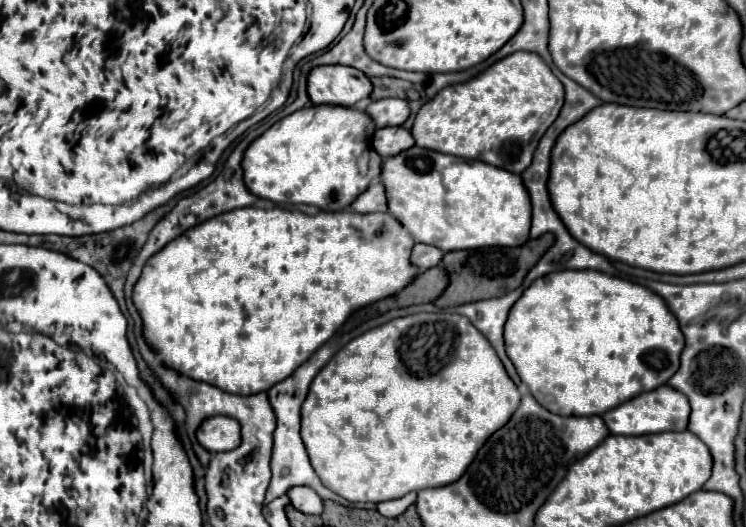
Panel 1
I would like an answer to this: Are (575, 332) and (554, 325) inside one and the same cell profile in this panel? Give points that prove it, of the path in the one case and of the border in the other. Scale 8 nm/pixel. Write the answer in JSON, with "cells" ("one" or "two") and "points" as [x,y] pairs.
{"cells":"one","points":[[564,331]]}

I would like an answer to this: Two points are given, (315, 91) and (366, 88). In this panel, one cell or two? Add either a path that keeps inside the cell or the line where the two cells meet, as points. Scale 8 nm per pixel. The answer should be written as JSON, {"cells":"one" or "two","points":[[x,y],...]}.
{"cells":"one","points":[[321,98],[359,92]]}

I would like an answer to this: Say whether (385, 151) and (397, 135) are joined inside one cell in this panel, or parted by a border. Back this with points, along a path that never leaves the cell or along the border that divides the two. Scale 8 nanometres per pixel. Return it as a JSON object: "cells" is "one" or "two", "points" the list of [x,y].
{"cells":"one","points":[[394,146]]}

